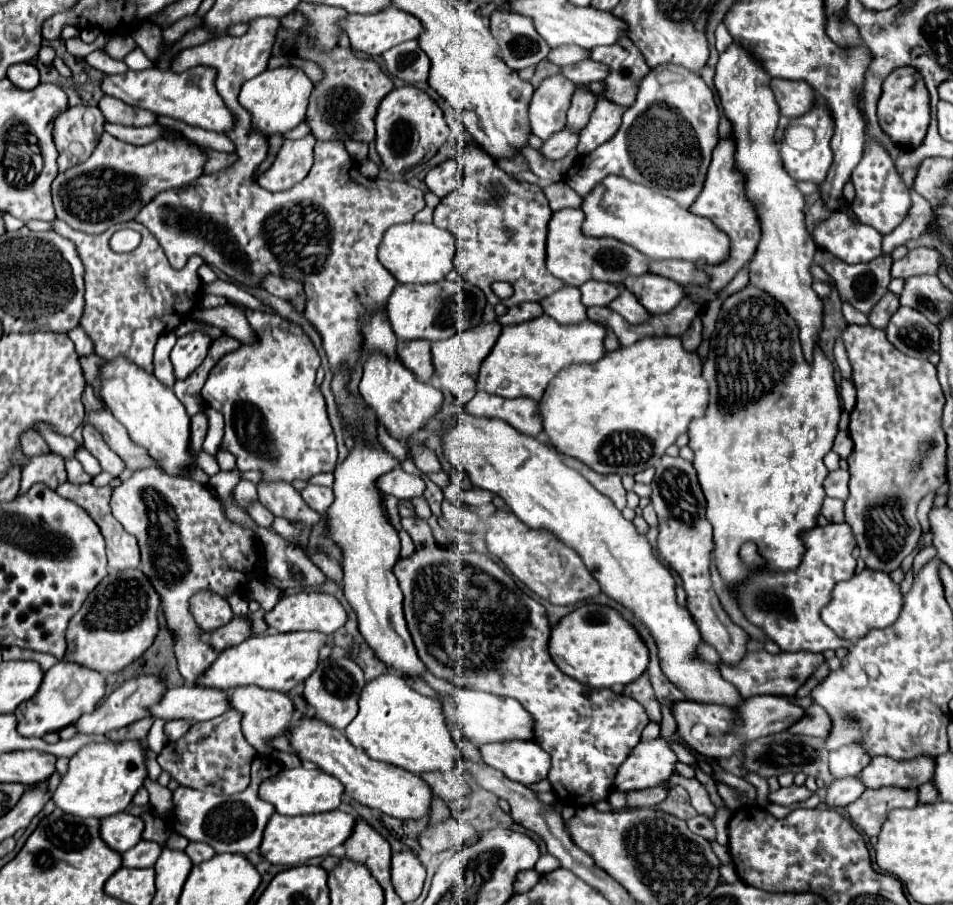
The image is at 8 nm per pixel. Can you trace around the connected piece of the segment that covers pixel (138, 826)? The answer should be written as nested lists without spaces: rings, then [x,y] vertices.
[[[122,813],[122,815],[112,815],[110,819],[102,819],[102,839],[108,843],[118,853],[128,851],[142,839],[144,831],[144,821],[132,813]]]

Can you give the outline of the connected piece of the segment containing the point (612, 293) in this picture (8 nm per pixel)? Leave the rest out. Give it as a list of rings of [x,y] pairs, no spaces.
[[[588,281],[580,287],[580,291],[582,291],[582,303],[586,307],[594,307],[594,305],[608,305],[610,301],[614,301],[620,295],[622,285],[606,281]]]

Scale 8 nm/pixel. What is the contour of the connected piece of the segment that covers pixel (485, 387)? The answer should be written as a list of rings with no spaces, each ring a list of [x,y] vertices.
[[[542,315],[526,323],[504,327],[494,349],[486,357],[478,373],[478,389],[502,397],[530,397],[540,401],[554,375],[570,363],[594,363],[604,357],[606,327],[590,319],[576,325],[560,325],[552,317]]]

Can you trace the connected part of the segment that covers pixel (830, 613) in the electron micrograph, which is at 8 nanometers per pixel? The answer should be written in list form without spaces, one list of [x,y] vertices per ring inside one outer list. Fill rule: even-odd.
[[[864,569],[862,573],[854,575],[850,581],[842,581],[834,587],[832,601],[822,609],[822,621],[842,639],[856,641],[864,637],[872,629],[884,629],[894,619],[898,619],[902,609],[904,597],[900,595],[900,587],[888,577],[888,573],[878,573]]]

